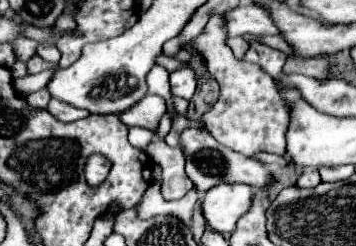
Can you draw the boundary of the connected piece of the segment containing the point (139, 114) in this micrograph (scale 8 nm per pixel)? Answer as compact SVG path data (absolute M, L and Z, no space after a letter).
M146 95L142 101L138 101L138 105L134 105L130 111L120 113L118 117L122 119L122 123L126 125L138 125L138 127L146 127L146 129L156 129L160 117L166 111L166 101L162 101L162 97L156 95Z

